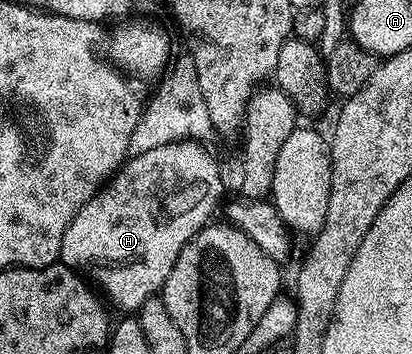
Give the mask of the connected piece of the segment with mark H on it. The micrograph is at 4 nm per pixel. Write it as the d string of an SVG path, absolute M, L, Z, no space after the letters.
M182 141L156 146L155 149L150 149L141 156L130 158L122 166L121 170L109 180L107 186L98 191L95 197L91 197L91 201L87 201L87 205L83 205L83 209L79 213L75 213L71 225L67 225L67 233L63 233L60 262L64 263L65 266L71 268L73 271L80 272L86 280L96 284L103 292L103 295L103 290L105 290L106 296L104 295L104 298L110 304L113 302L121 310L121 313L135 313L141 308L143 301L154 298L160 292L161 287L165 284L167 277L171 273L171 269L175 265L175 261L179 257L179 253L183 249L183 245L187 245L187 241L194 239L200 233L202 227L206 226L214 218L214 216L212 217L213 210L216 209L217 202L220 199L221 167L217 164L216 157L205 148L205 145L197 141Z

